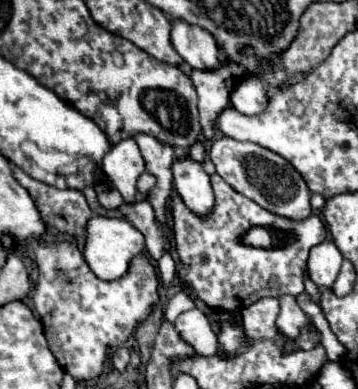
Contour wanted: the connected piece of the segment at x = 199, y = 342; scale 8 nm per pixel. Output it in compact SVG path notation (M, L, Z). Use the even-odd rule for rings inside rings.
M200 309L180 313L174 321L174 329L190 347L196 349L196 353L216 353L216 335L210 327L208 317Z

